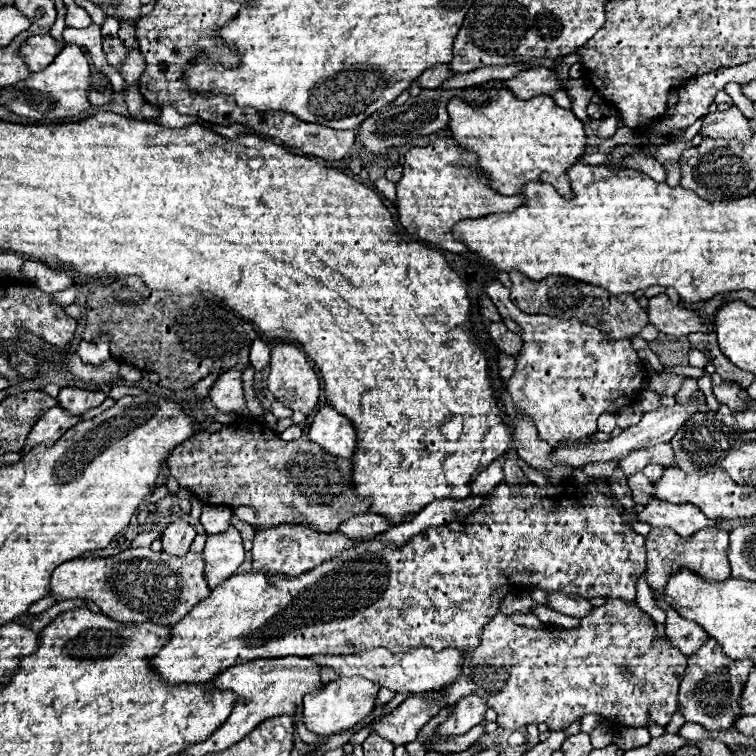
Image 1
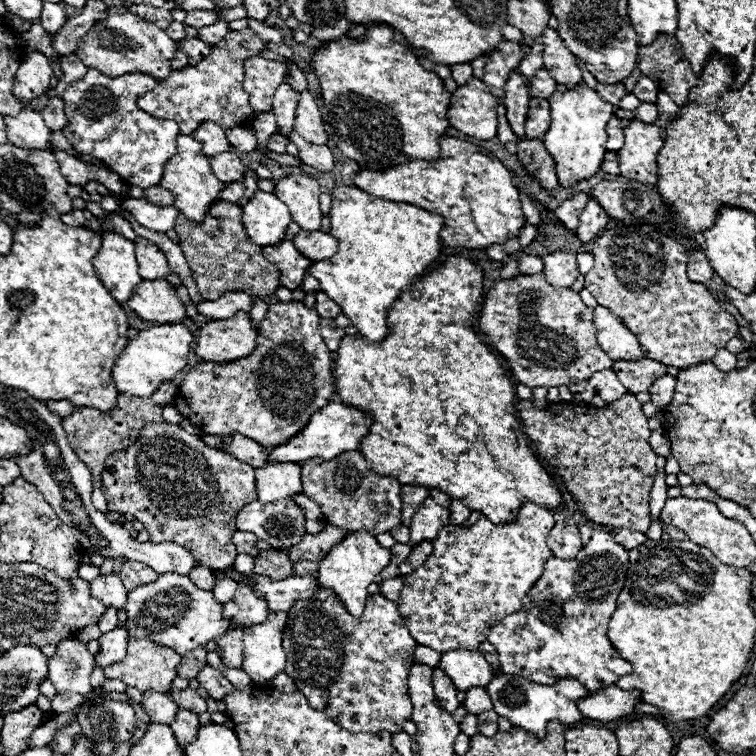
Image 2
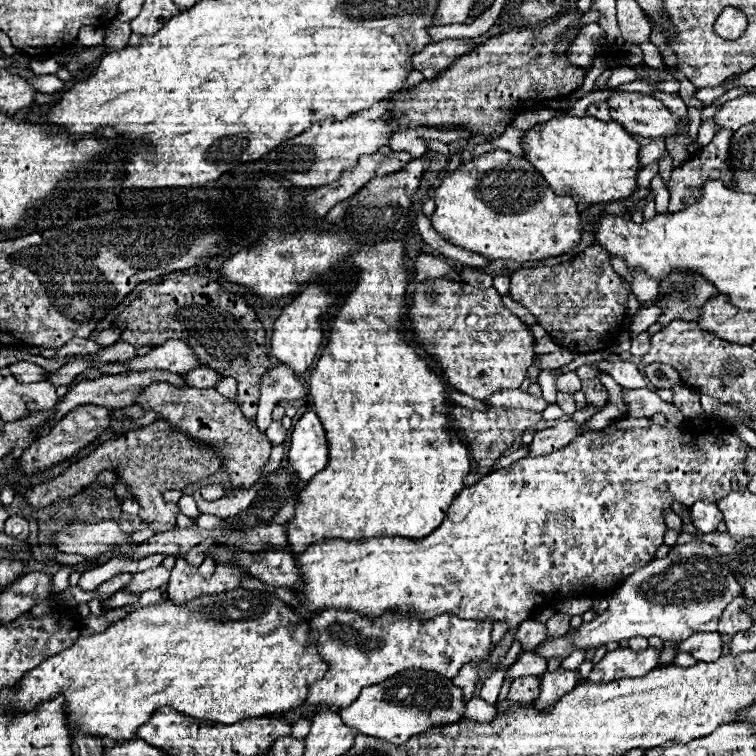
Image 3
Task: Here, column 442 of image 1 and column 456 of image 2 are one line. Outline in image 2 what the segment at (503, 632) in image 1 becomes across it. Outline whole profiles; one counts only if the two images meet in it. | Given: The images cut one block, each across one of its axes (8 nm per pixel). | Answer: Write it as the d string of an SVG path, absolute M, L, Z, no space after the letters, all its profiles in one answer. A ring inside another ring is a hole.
M434 666L434 692L440 700L440 706L446 708L446 712L454 714L454 710L460 706L460 702L456 698L458 690L454 688L454 682L448 680L446 672L442 672L442 668L436 668L436 666Z

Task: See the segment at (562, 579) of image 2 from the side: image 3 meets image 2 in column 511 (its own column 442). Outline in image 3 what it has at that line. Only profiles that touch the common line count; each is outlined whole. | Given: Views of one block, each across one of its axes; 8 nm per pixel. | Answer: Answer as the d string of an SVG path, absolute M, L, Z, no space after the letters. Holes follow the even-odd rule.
M324 610L320 616L316 614L310 620L310 628L316 630L316 648L320 658L328 660L330 668L326 670L324 678L310 688L308 698L304 700L306 706L322 704L344 708L358 698L364 686L380 684L404 668L436 670L452 678L462 664L484 660L492 652L490 620L462 620L452 614L442 614L430 622L420 622L398 612L386 612L386 616L380 618L366 618L354 612Z

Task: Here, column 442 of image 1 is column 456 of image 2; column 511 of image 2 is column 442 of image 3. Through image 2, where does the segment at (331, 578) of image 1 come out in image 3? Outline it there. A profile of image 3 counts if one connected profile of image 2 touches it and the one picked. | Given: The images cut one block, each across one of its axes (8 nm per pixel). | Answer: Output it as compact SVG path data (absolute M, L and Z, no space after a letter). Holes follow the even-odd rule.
M620 418L614 420L610 426L606 426L600 432L592 434L580 434L564 448L544 454L544 456L528 456L522 458L508 468L490 472L482 476L474 486L464 488L452 502L444 522L430 532L424 538L400 538L400 536L378 536L378 538L364 538L364 540L342 540L342 538L326 538L316 544L312 544L302 554L294 554L296 566L302 572L302 582L292 588L302 602L298 606L292 606L296 616L302 620L308 620L312 614L322 610L348 610L362 616L382 616L386 612L400 612L402 616L416 616L420 620L432 620L440 614L454 614L464 620L494 620L494 622L506 622L508 630L518 628L522 622L530 620L532 608L546 604L550 600L570 598L570 596L586 596L586 594L610 594L616 590L636 568L642 568L648 564L654 556L658 546L662 544L664 532L668 530L662 512L672 506L672 500L676 498L684 506L692 506L696 500L716 502L718 498L724 498L732 490L732 482L738 484L740 490L746 490L750 476L744 472L744 458L746 458L748 444L742 442L736 434L732 434L722 422L706 418L702 422L696 420L684 420L682 424L666 424L658 426L650 422L650 418Z

